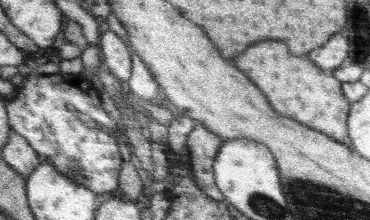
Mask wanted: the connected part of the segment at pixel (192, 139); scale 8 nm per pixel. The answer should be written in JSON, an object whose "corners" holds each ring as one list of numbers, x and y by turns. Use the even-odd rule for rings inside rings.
{"corners":[[196,122,187,138,191,169,196,176,196,183,211,199,225,201,224,195,214,183,214,163,223,145,224,138,209,131,201,123]]}

